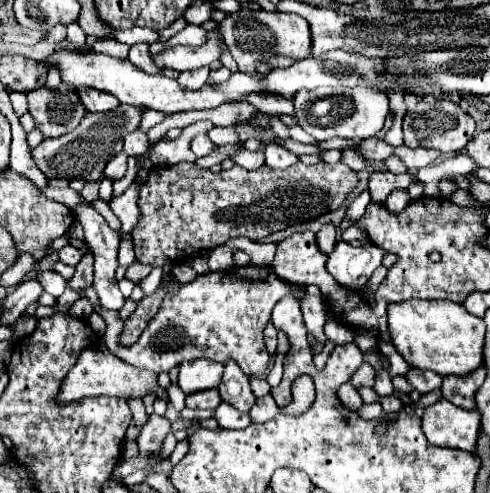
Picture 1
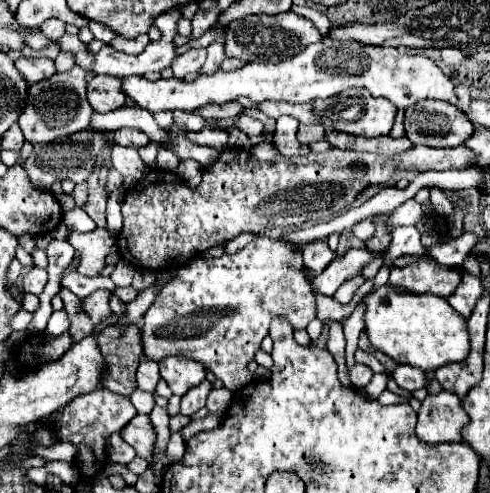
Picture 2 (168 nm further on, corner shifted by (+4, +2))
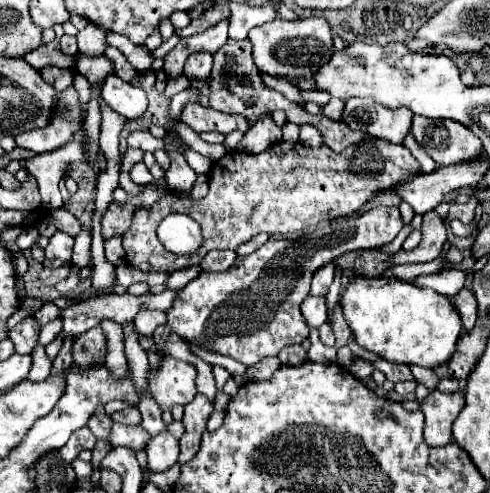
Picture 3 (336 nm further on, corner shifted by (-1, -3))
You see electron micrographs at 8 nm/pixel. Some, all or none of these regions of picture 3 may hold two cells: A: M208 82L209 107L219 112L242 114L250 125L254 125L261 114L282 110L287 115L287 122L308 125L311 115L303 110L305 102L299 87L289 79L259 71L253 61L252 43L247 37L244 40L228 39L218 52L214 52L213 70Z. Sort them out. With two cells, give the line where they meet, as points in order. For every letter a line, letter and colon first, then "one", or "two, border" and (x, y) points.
A: two, border (259, 71), (259, 76), (264, 84), (283, 93), (302, 107)

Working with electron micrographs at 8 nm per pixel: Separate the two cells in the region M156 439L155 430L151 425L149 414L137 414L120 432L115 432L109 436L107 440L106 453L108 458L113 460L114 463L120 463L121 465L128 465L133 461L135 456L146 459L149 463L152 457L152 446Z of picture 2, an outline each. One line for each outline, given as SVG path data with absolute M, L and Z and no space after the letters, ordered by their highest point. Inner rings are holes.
M137 414L120 431L123 441L131 445L136 456L146 459L149 463L152 457L152 446L156 439L155 430L151 425L149 414Z
M115 432L109 436L106 453L108 454L109 459L113 460L114 463L120 463L121 465L128 465L136 456L135 449L123 441L120 432Z

